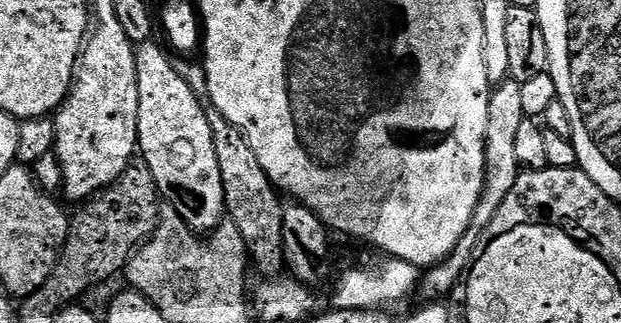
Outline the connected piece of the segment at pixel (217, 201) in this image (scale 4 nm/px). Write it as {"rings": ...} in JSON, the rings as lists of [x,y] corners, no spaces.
{"rings":[[[157,41],[140,43],[136,47],[136,85],[140,85],[138,151],[141,162],[158,183],[159,196],[180,213],[191,231],[209,233],[227,218],[212,126],[204,103],[176,73],[171,56],[163,47]]]}

